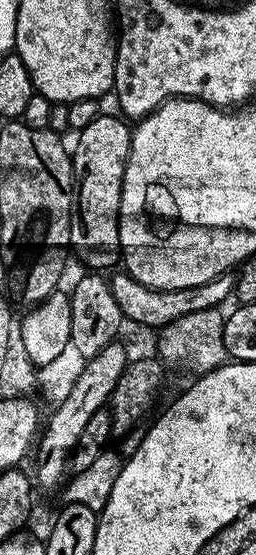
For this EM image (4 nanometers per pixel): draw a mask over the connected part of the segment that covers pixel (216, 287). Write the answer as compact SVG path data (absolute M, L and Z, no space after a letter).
M117 271L112 273L114 276L111 276L109 285L111 286L111 294L115 294L115 302L119 302L122 317L126 321L134 320L135 323L142 324L145 328L153 328L153 330L160 330L168 323L186 317L187 314L198 313L199 310L220 309L224 300L228 296L234 295L237 287L237 277L232 271L211 278L211 282L203 282L203 286L187 286L183 290L148 288L143 286L143 282L139 282L129 275L128 272Z

